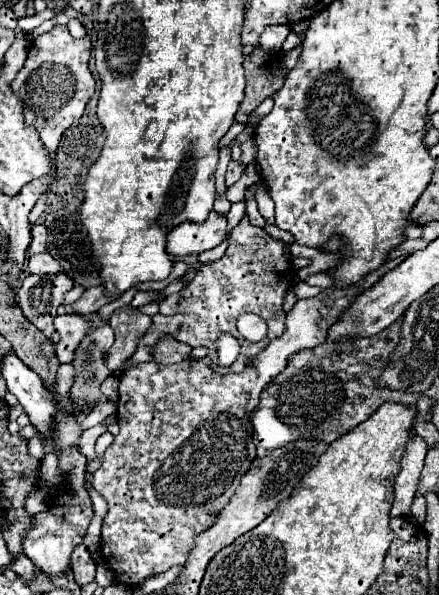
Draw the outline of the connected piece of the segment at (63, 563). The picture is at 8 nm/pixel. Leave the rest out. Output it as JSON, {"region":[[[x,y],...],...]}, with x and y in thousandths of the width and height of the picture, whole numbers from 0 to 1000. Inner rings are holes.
{"region":[[[153,750],[134,763],[134,793],[144,803],[144,824],[116,837],[116,850],[103,861],[75,867],[75,881],[52,904],[52,928],[71,945],[93,955],[103,965],[144,965],[157,955],[162,928],[175,914],[189,911],[189,901],[212,871],[207,837],[194,824],[194,783],[198,770],[175,750]]]}

